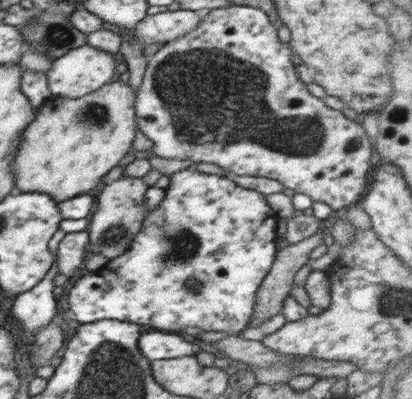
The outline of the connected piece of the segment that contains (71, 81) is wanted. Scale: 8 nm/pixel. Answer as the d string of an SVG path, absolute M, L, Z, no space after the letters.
M88 43L82 47L71 49L61 58L54 59L51 69L47 72L47 82L51 95L63 98L77 98L92 93L112 80L114 71L116 71L116 64L113 54L92 47Z

